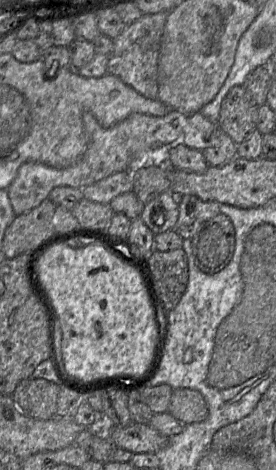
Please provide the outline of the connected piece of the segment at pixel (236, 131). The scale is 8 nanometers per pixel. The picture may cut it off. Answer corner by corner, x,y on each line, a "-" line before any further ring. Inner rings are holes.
237,84
222,103
218,127
240,144
257,129
259,107
247,85

